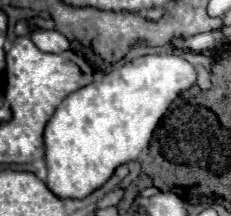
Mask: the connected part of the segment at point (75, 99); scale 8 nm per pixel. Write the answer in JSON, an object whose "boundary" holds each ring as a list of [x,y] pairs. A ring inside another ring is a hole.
{"boundary":[[[162,53],[162,55],[144,55],[132,59],[120,69],[112,69],[100,81],[94,81],[68,95],[44,129],[44,149],[46,149],[44,161],[48,169],[46,177],[48,189],[60,199],[84,199],[86,195],[102,187],[112,177],[116,167],[136,161],[140,157],[142,149],[148,147],[150,137],[158,121],[166,113],[168,105],[194,83],[196,83],[196,71],[184,57]]]}

